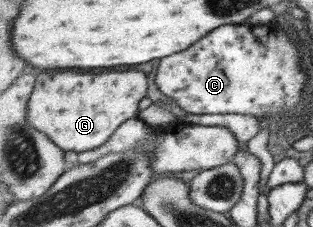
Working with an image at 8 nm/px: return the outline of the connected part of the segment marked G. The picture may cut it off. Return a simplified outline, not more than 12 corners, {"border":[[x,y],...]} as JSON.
{"border":[[46,71],[29,122],[100,147],[148,95],[144,71]]}

